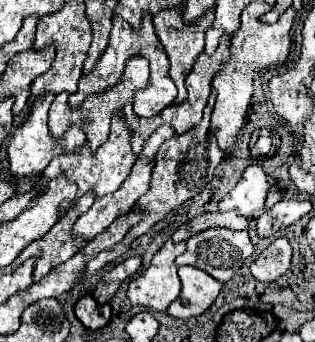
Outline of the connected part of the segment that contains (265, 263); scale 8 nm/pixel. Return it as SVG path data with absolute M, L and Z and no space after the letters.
M277 238L271 242L249 266L251 274L259 282L275 282L281 278L291 264L291 246L287 238Z

